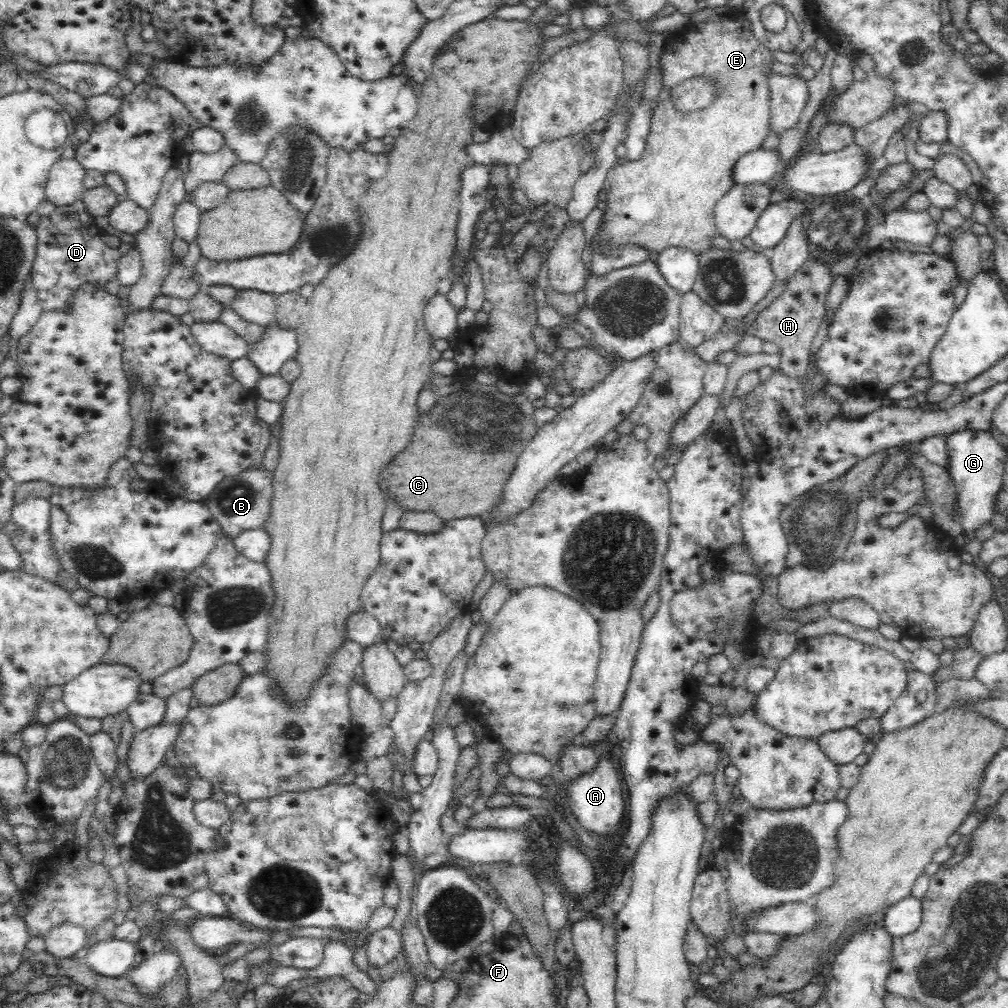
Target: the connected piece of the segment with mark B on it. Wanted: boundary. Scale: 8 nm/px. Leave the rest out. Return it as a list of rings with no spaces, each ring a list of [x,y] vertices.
[[[262,464],[222,478],[204,500],[204,505],[222,525],[223,534],[233,539],[242,529],[262,528],[264,521],[271,513],[272,497],[273,472],[268,471]]]

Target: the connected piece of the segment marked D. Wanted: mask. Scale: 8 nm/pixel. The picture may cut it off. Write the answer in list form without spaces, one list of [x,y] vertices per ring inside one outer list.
[[[81,199],[57,206],[50,216],[42,217],[35,229],[37,241],[31,273],[42,308],[51,311],[61,308],[70,300],[69,294],[81,284],[98,283],[105,286],[110,278],[116,278],[122,253],[101,241],[100,236],[104,232],[94,219],[90,219]]]

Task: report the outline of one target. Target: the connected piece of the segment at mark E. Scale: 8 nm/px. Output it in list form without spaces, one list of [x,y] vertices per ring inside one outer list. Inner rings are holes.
[[[748,20],[726,22],[702,22],[700,28],[692,32],[692,44],[664,42],[662,55],[658,58],[659,72],[662,74],[662,88],[652,104],[650,132],[642,158],[628,161],[622,166],[608,171],[604,189],[604,215],[596,234],[590,240],[590,250],[606,252],[604,246],[620,248],[626,244],[636,244],[650,252],[662,252],[668,247],[682,247],[695,252],[718,254],[712,240],[718,235],[714,225],[715,206],[733,186],[732,167],[740,156],[760,148],[770,130],[770,89],[767,72],[770,68],[771,52],[764,47],[750,30]],[[705,76],[719,80],[721,94],[713,106],[700,113],[680,113],[673,109],[670,90],[688,78]]]

